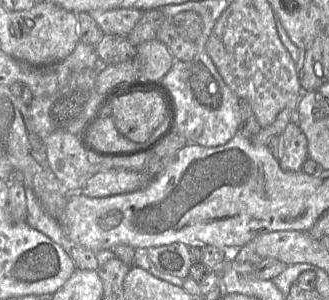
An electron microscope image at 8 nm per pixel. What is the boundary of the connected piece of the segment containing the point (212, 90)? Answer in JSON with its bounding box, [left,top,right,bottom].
[189,59,221,109]

